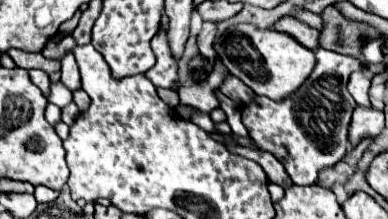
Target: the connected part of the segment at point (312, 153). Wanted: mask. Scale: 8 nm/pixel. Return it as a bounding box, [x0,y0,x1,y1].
[241,49,365,185]

